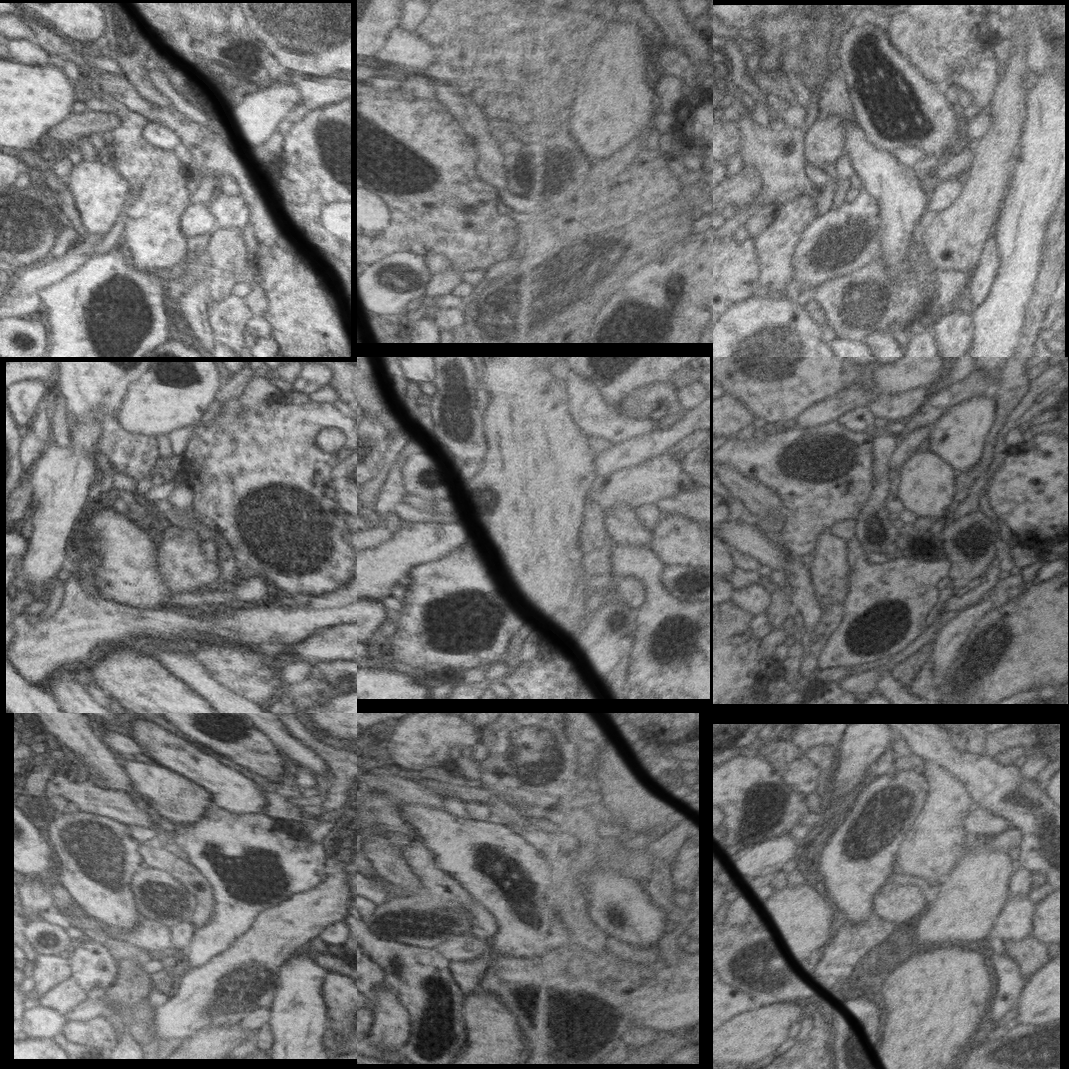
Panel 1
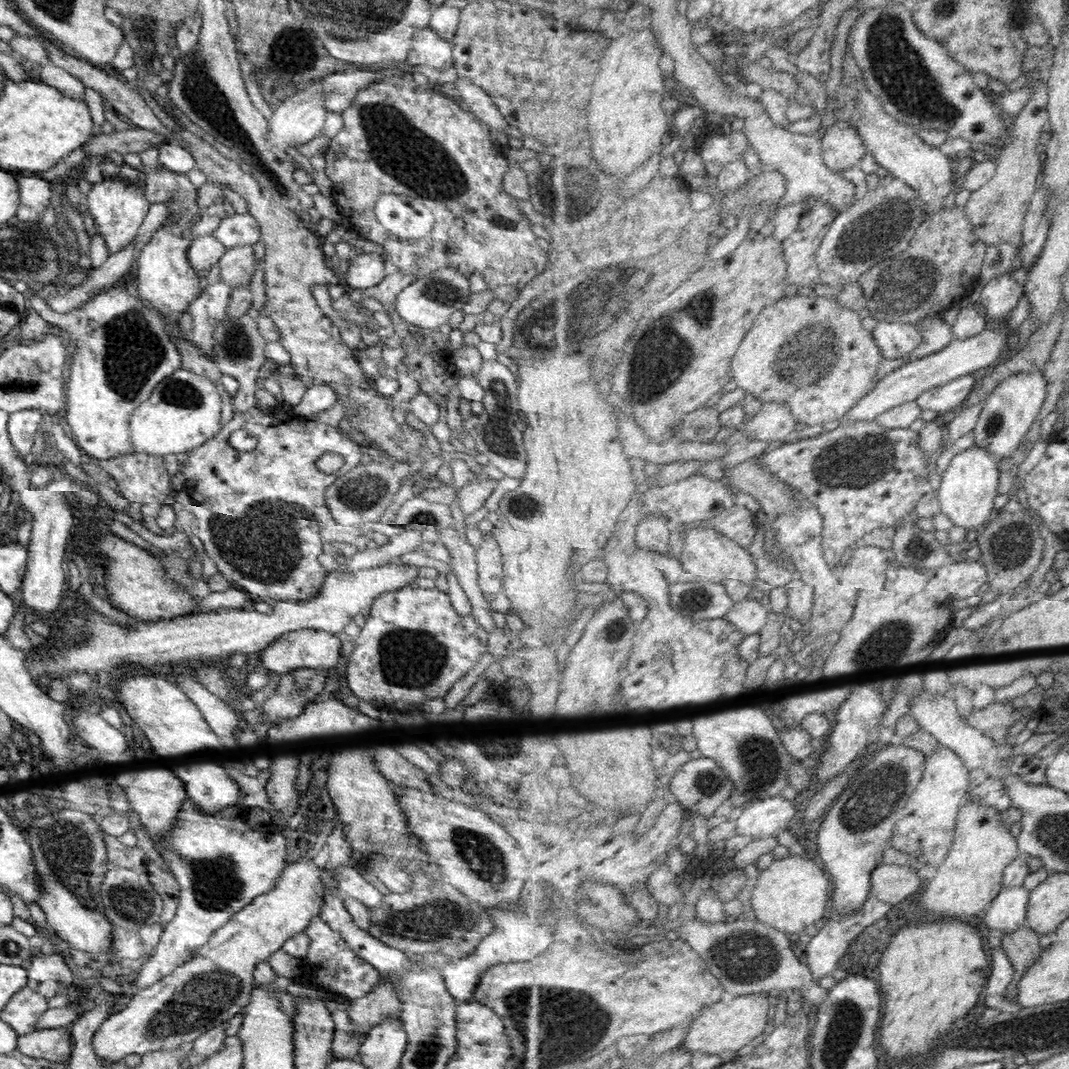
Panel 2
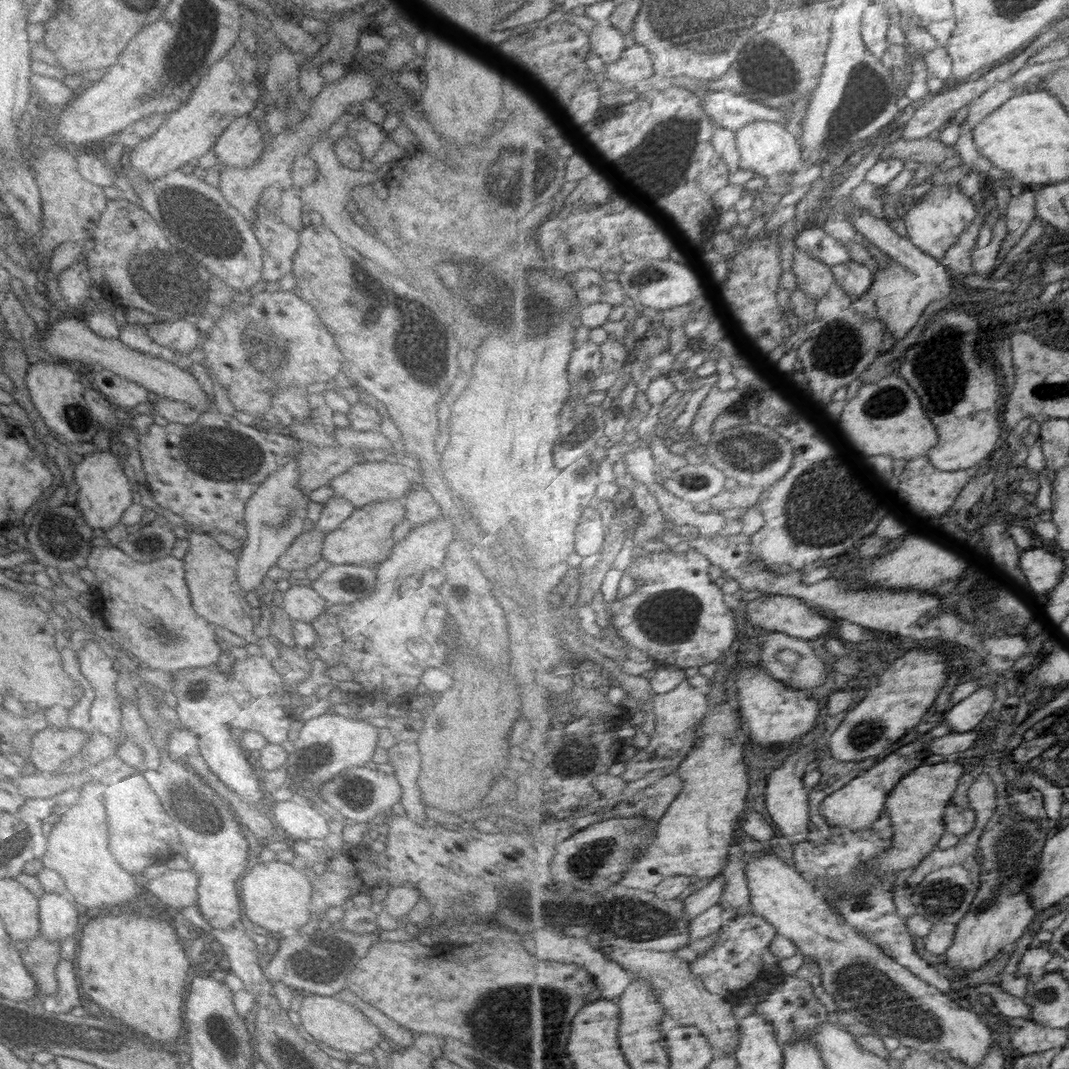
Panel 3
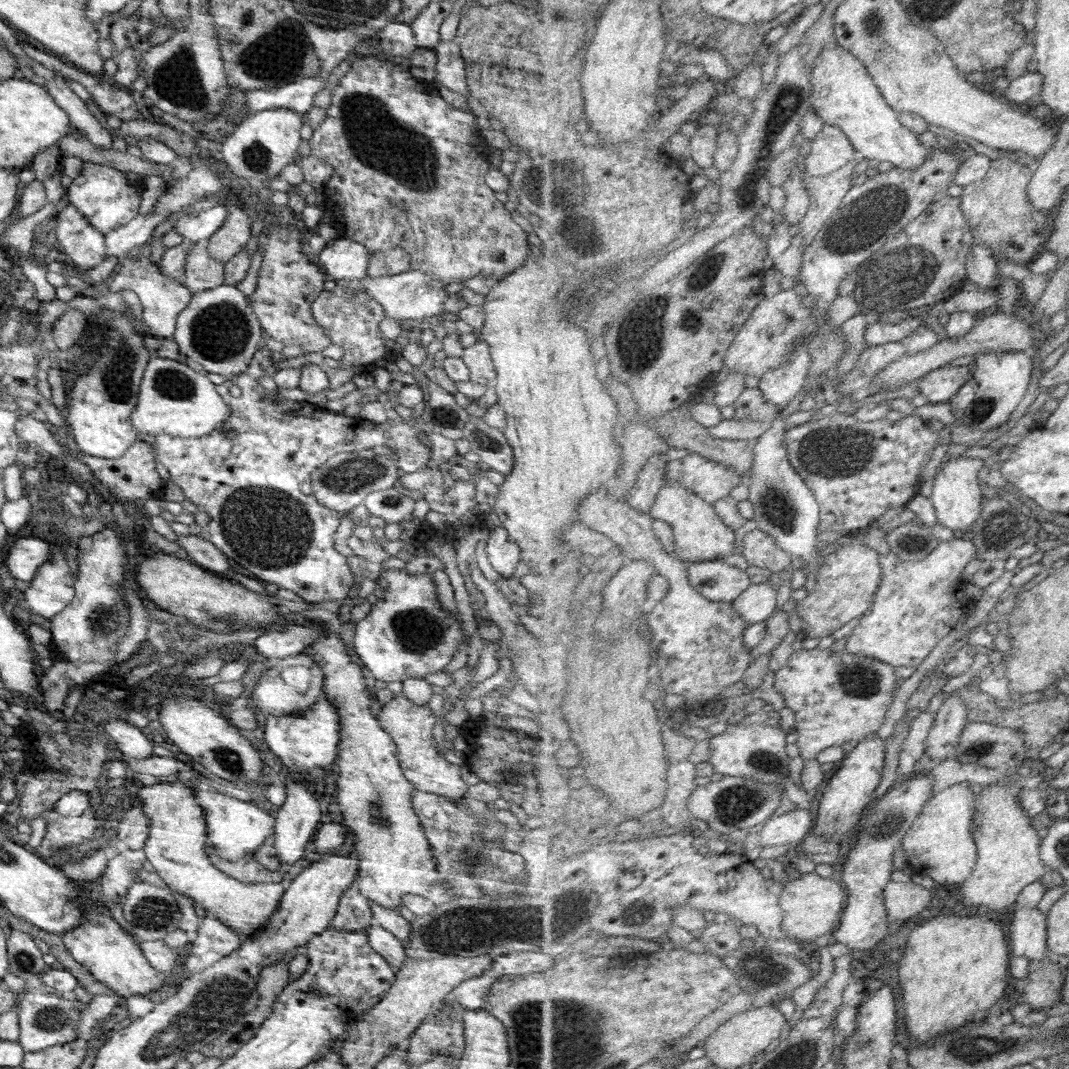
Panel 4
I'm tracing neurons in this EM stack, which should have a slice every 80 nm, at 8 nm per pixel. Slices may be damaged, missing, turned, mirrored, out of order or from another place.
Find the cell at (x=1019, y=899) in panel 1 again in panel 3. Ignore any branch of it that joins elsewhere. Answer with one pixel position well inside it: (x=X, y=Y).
(x=57, y=920)

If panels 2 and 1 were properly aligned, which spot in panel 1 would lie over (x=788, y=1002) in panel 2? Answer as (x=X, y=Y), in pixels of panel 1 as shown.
(x=817, y=1010)

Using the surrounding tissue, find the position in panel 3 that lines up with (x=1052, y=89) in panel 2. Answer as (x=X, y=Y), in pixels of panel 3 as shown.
(x=25, y=85)

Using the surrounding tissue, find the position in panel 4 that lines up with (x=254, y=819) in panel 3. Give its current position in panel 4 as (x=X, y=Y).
(x=829, y=829)

